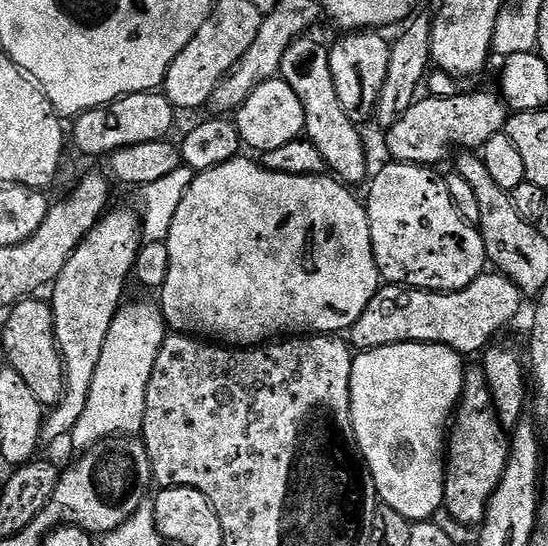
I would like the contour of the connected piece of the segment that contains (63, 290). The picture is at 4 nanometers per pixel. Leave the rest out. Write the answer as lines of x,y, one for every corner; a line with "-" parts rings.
114,206
102,215
101,220
83,237
83,241
71,253
63,273
52,283
51,306
57,348
65,366
65,388
61,400
45,416
41,430
42,440
61,439
72,436
75,421
83,414
87,406
87,396
91,393
91,381
95,378
95,368
103,354
103,344
107,341
107,332
111,321
115,321
123,306
121,298
125,295
125,286
131,283
130,276
137,260
137,253
143,242
141,216
136,210
124,211

